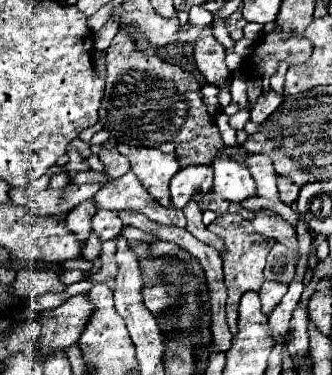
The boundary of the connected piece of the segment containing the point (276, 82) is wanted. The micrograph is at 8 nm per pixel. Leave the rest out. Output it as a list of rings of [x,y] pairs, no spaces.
[[[280,63],[278,65],[278,69],[276,69],[276,73],[270,77],[270,87],[274,89],[274,91],[278,91],[278,95],[284,95],[282,93],[282,83],[284,83],[284,75],[286,75],[286,63]]]

